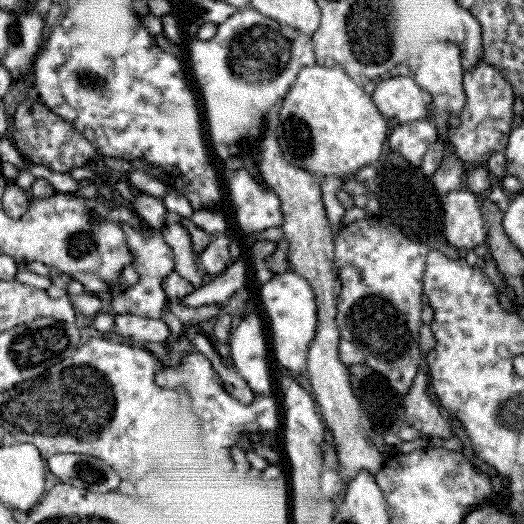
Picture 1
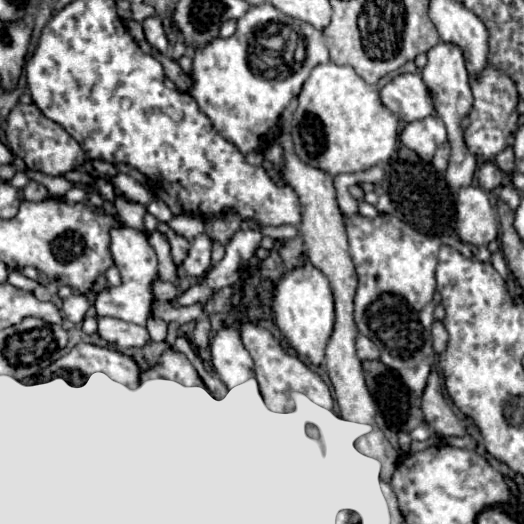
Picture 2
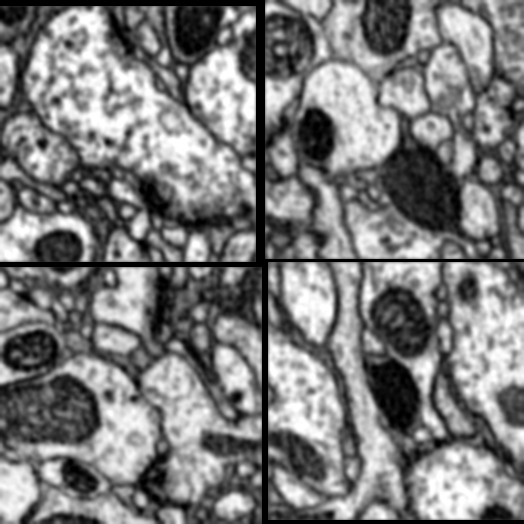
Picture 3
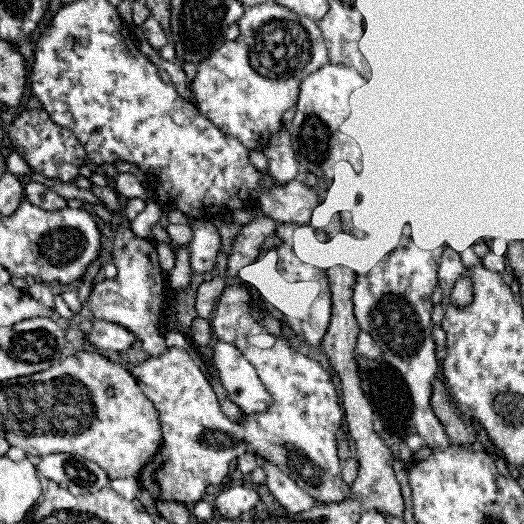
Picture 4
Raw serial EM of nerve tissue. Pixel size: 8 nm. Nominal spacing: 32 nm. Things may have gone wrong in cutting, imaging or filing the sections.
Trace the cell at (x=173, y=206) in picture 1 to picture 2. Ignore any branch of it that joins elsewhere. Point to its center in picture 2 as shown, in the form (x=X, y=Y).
(x=157, y=207)

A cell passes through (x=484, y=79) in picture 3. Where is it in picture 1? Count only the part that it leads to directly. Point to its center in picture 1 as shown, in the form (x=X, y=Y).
(x=450, y=22)

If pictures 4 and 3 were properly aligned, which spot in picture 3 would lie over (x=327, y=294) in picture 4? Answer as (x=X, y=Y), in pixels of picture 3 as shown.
(x=332, y=290)

